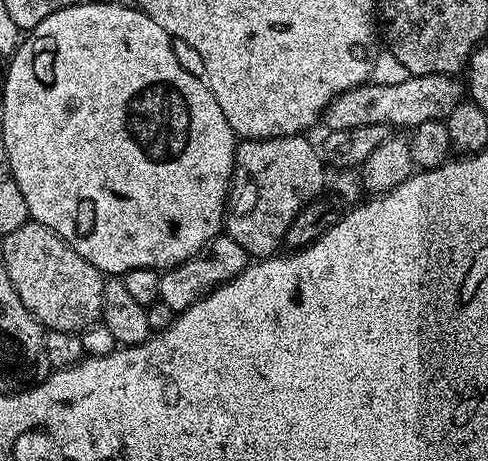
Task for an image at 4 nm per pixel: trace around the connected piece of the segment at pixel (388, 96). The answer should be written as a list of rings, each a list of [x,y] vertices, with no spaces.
[[[451,73],[421,77],[409,75],[406,83],[390,83],[389,85],[365,83],[345,93],[339,93],[325,109],[322,125],[325,125],[325,130],[328,131],[367,125],[415,127],[422,123],[447,119],[450,111],[454,111],[454,107],[460,104],[465,93],[466,89],[461,78]]]

